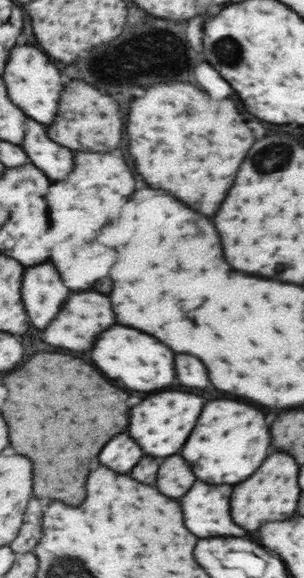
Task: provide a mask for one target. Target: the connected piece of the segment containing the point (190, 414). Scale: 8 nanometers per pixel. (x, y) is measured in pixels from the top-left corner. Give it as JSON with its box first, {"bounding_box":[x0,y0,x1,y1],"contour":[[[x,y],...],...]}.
{"bounding_box":[128,391,204,457],"contour":[[[164,391],[158,395],[150,395],[144,401],[140,401],[138,407],[134,407],[134,415],[130,415],[128,435],[142,443],[142,451],[146,451],[146,455],[170,457],[178,453],[178,449],[190,435],[192,427],[196,425],[198,413],[202,411],[202,405],[204,401],[200,397],[180,391]]]}

